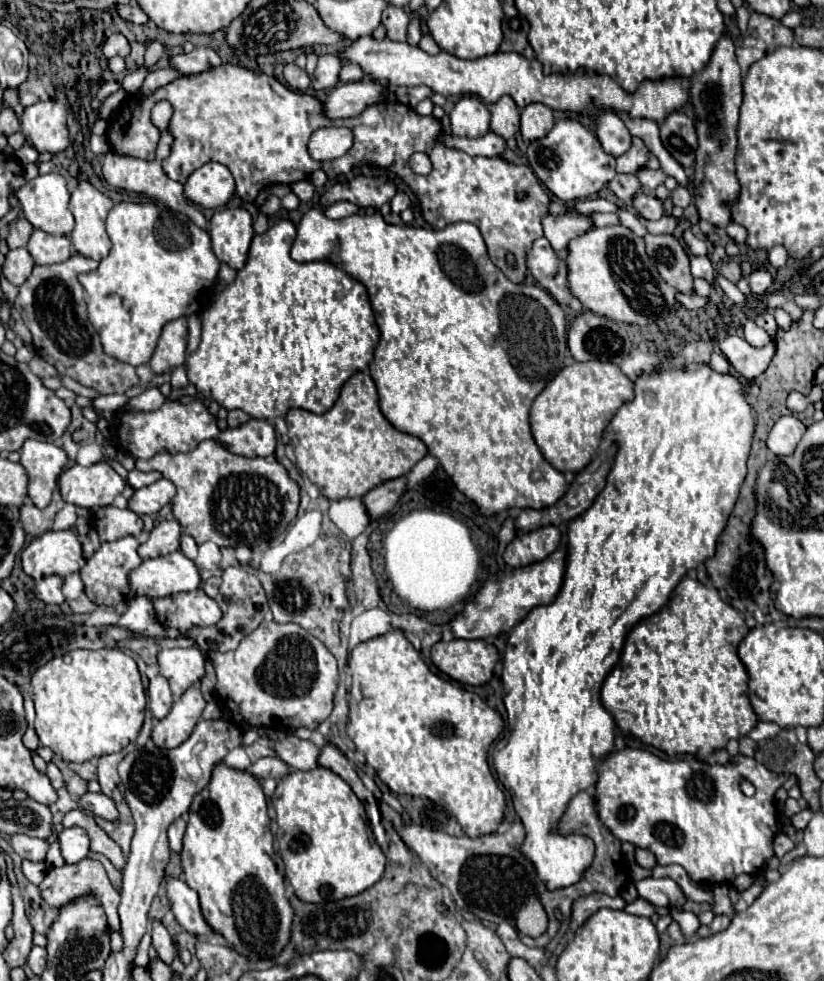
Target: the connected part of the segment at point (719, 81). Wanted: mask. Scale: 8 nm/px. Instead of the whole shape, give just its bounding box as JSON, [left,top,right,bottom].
[692,37,742,227]

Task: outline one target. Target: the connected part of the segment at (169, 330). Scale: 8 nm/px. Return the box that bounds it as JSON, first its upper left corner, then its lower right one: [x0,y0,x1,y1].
[150,319,188,373]

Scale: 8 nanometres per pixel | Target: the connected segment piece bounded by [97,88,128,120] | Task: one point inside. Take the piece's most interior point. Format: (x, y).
(113, 102)

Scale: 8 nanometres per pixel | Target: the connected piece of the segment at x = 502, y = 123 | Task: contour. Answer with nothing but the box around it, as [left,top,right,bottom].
[490,95,520,139]

